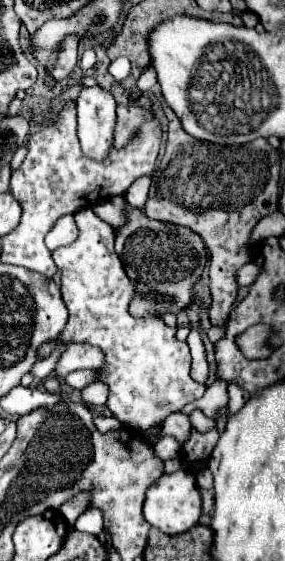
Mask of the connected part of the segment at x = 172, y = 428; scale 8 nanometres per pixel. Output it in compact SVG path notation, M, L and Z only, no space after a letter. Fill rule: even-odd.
M170 414L166 418L166 422L164 422L164 428L162 428L160 436L170 434L178 442L184 442L190 436L190 428L192 428L192 424L190 424L190 420L188 420L186 414Z

